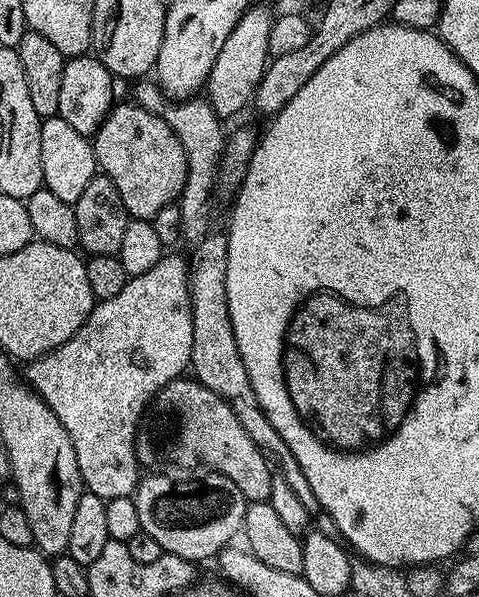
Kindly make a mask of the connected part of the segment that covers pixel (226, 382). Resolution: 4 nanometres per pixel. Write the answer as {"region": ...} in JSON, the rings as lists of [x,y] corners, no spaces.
{"region":[[[143,78],[134,85],[134,103],[140,108],[149,110],[162,118],[177,134],[177,142],[181,142],[181,150],[187,159],[187,177],[183,192],[178,198],[183,223],[182,239],[187,240],[189,255],[189,279],[187,289],[191,295],[191,318],[193,320],[193,346],[191,347],[190,371],[194,379],[200,380],[205,387],[213,390],[237,414],[237,422],[241,422],[245,434],[253,441],[253,446],[261,450],[261,454],[277,469],[278,475],[289,482],[289,486],[297,493],[301,506],[313,518],[318,531],[324,532],[329,538],[340,539],[333,518],[324,512],[321,502],[313,494],[313,486],[309,486],[309,478],[301,470],[297,458],[293,458],[293,450],[285,446],[285,438],[277,434],[273,422],[261,410],[261,402],[257,402],[257,394],[253,394],[253,382],[249,382],[249,374],[241,362],[241,354],[237,350],[237,338],[233,338],[233,322],[229,318],[229,302],[225,294],[225,274],[227,273],[227,237],[215,236],[215,220],[211,217],[211,192],[216,191],[215,175],[219,172],[219,159],[225,143],[224,121],[203,98],[179,98],[172,102],[165,95],[158,83],[151,78]]]}

